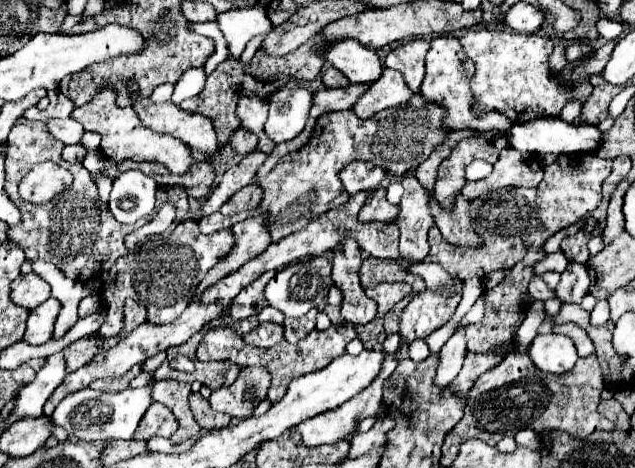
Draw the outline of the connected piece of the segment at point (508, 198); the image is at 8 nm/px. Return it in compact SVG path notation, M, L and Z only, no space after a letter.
M501 188L493 196L487 194L475 202L471 202L473 226L475 226L475 232L483 236L485 246L477 248L477 250L451 246L441 238L441 232L433 226L431 238L429 238L429 254L427 254L425 262L435 262L443 270L447 270L451 276L459 276L459 278L483 276L493 270L515 266L527 254L527 250L523 246L523 238L527 234L535 232L539 226L537 216L535 216L535 210L537 210L535 194L537 194L535 188Z

